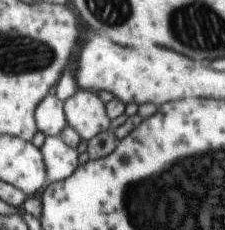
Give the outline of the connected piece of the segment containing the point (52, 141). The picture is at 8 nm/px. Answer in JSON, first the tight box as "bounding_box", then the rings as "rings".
{"bounding_box":[41,135,84,186],"rings":[[[61,135],[45,137],[41,152],[43,152],[45,164],[47,164],[47,186],[69,178],[77,170],[79,150],[84,151],[84,148],[69,146]]]}

